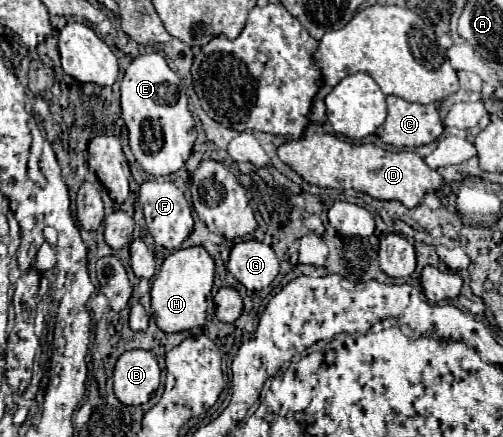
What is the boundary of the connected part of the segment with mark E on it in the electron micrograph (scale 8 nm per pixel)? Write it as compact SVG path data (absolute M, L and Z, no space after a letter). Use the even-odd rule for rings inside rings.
M158 52L142 54L132 60L120 84L122 118L130 136L130 150L148 176L168 176L178 172L188 160L196 132L188 110L188 96L180 90L180 80Z

